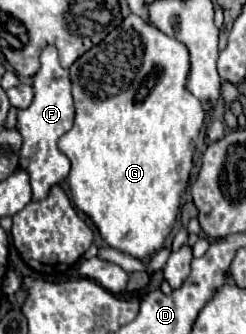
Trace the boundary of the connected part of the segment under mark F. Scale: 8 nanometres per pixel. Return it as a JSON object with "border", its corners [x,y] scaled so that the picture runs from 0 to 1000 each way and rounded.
{"border":[[[191,135],[167,153],[167,201],[142,219],[142,296],[118,326],[69,332],[69,386],[93,404],[93,440],[77,452],[77,500],[93,500],[126,530],[134,596],[159,602],[191,590],[199,566],[248,542],[264,542],[280,518],[280,476],[232,446],[232,422],[256,398],[297,380],[297,290],[289,290],[289,243],[280,213],[240,195],[232,141]]]}

